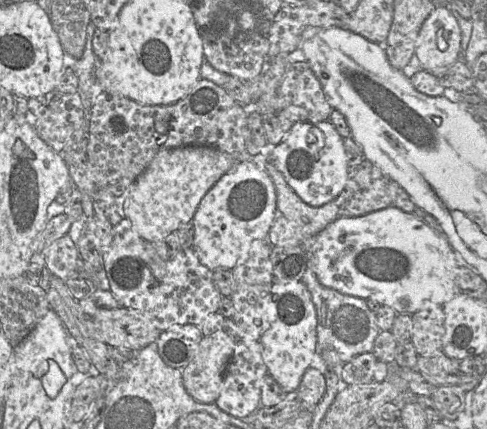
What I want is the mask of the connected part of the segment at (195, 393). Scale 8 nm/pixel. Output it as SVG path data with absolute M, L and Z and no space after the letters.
M223 330L201 338L193 358L181 370L183 385L194 400L204 404L215 403L236 340Z

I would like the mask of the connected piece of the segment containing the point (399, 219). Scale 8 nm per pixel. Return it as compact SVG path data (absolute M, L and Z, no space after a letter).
M391 205L381 210L373 211L362 216L340 216L327 225L321 232L310 240L310 256L313 256L313 268L318 281L325 287L337 290L343 294L359 297L364 300L373 299L382 305L391 307L398 314L414 314L425 301L443 306L455 295L456 269L460 267L453 249L442 233L439 233L420 220L413 212L404 212L400 208Z

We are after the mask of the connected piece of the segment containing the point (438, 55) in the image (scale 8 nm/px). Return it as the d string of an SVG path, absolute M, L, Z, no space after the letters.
M436 5L419 31L414 55L425 71L446 68L457 61L461 31L445 5Z

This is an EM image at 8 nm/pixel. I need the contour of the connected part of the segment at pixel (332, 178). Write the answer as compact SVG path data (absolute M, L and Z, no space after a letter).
M328 120L296 122L279 144L269 148L268 158L303 202L320 207L335 200L346 184L349 166L343 141Z

